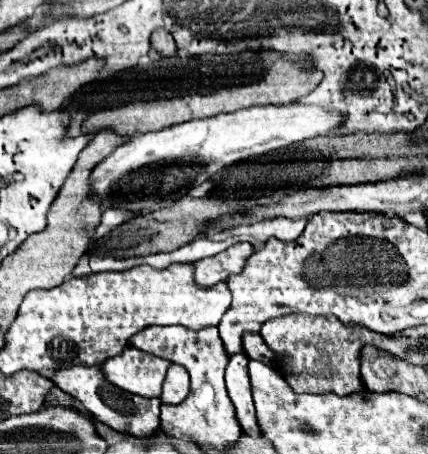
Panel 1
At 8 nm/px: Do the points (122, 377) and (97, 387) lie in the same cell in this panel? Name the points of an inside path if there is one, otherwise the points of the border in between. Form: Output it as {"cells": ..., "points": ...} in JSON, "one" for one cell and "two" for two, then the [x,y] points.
{"cells":"two","points":[[101,367],[105,379],[110,384],[113,384],[113,387],[121,388],[126,392],[137,394],[144,398],[160,397]]}

